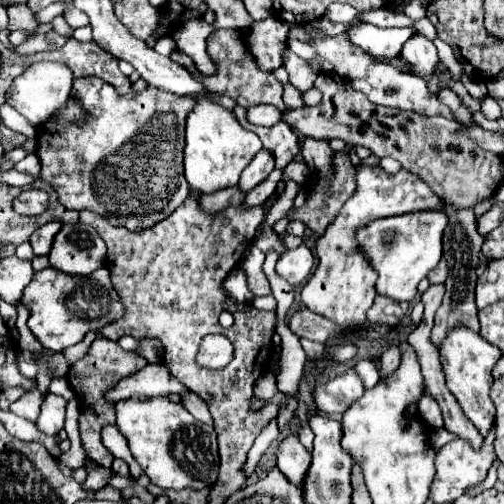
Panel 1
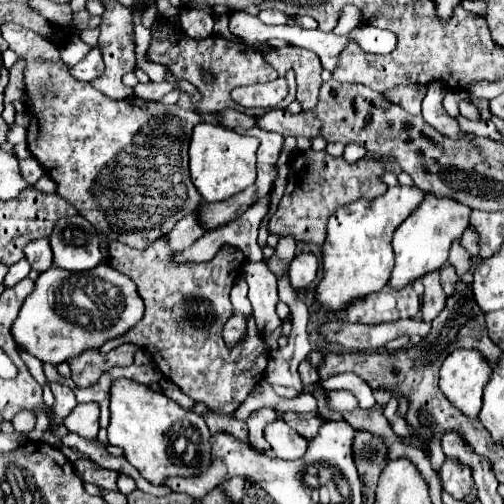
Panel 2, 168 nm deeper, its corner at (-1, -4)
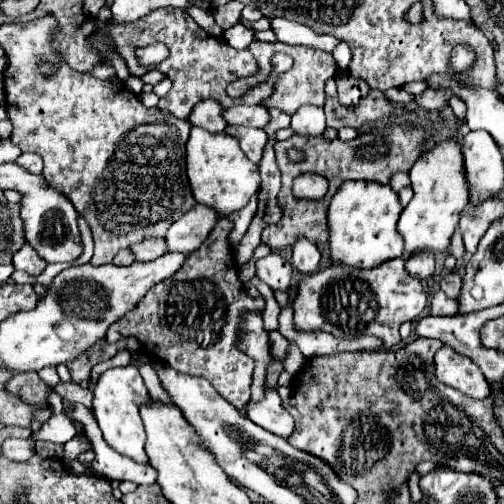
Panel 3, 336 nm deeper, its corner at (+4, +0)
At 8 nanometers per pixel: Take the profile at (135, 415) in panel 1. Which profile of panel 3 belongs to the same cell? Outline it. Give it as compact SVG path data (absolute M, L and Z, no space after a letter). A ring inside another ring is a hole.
M134 365L126 367L116 367L108 369L100 375L96 387L94 387L94 407L92 413L104 433L104 441L118 451L120 455L126 455L134 459L136 463L146 463L146 453L144 453L144 427L140 419L140 407L146 405L150 399L148 389L140 377L140 371Z

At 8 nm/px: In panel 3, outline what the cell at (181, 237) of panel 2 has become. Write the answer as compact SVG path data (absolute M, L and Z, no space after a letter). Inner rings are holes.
M150 237L138 245L132 245L130 251L138 257L138 261L150 261L166 253L166 239L164 237Z

